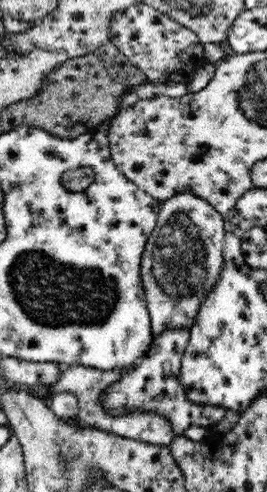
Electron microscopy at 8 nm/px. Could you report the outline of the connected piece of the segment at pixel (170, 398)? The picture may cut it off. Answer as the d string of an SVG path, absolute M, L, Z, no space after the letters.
M187 328L181 330L167 330L159 338L152 340L150 349L138 362L138 365L123 376L121 382L113 384L103 392L103 403L111 415L118 415L125 409L141 407L163 413L171 419L173 431L181 436L183 430L189 425L199 425L214 429L225 414L226 408L219 405L204 405L189 400L185 387L181 382L181 360L185 356L187 344L191 340L191 333Z

